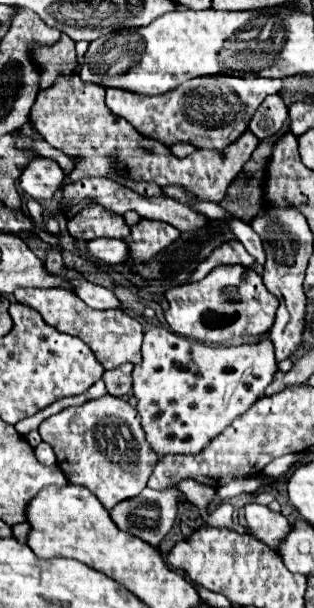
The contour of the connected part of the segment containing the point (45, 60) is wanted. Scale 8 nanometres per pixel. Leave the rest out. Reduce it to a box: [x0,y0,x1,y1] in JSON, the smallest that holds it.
[31,34,77,88]

